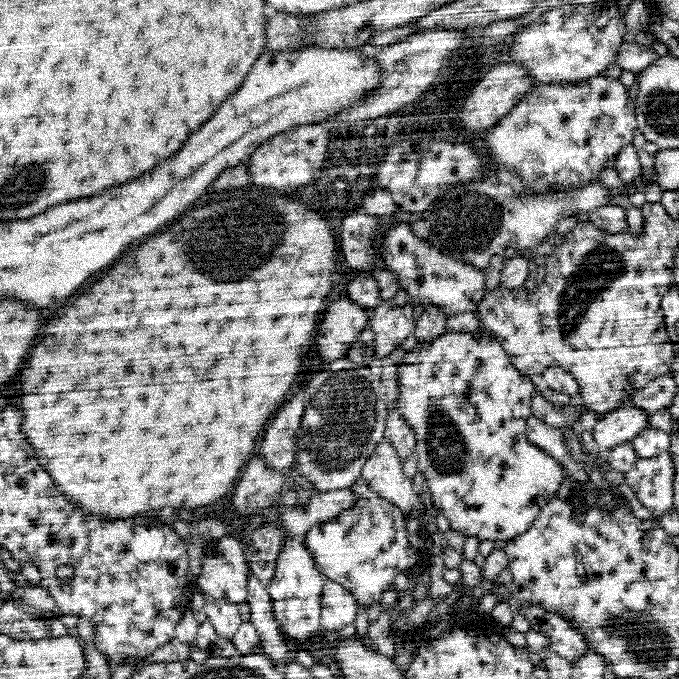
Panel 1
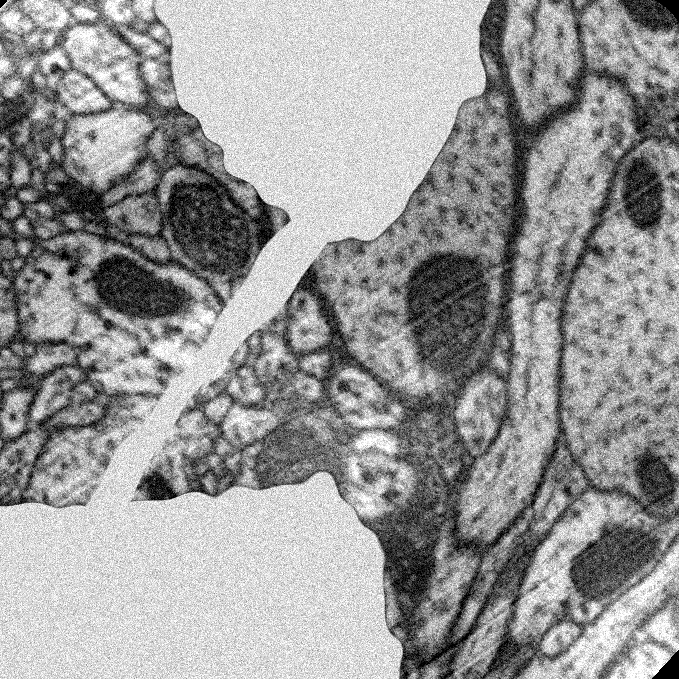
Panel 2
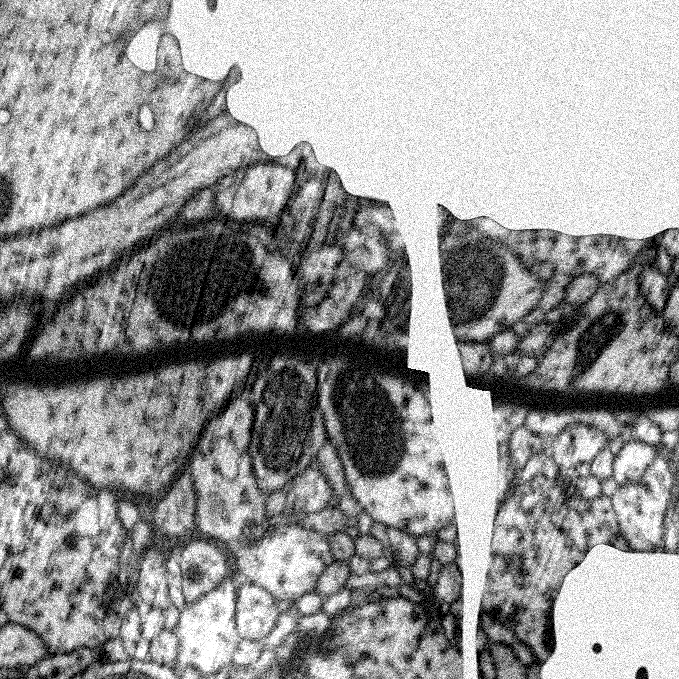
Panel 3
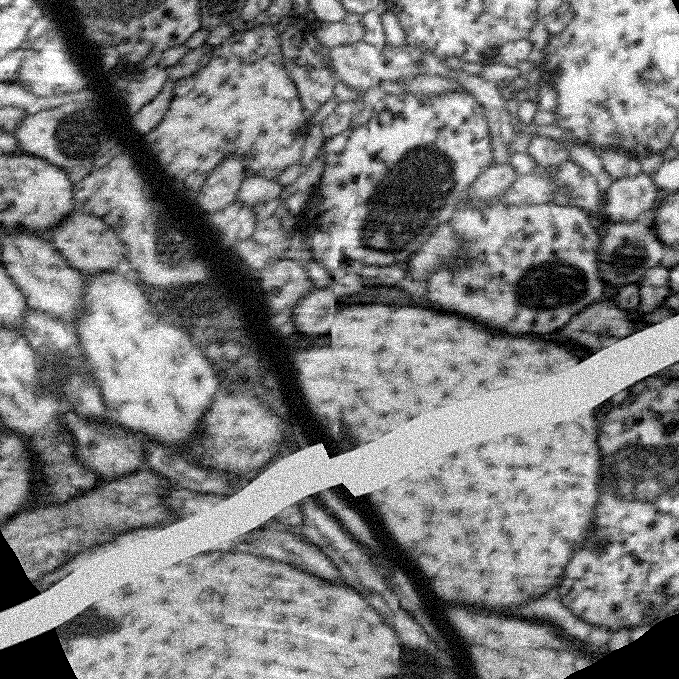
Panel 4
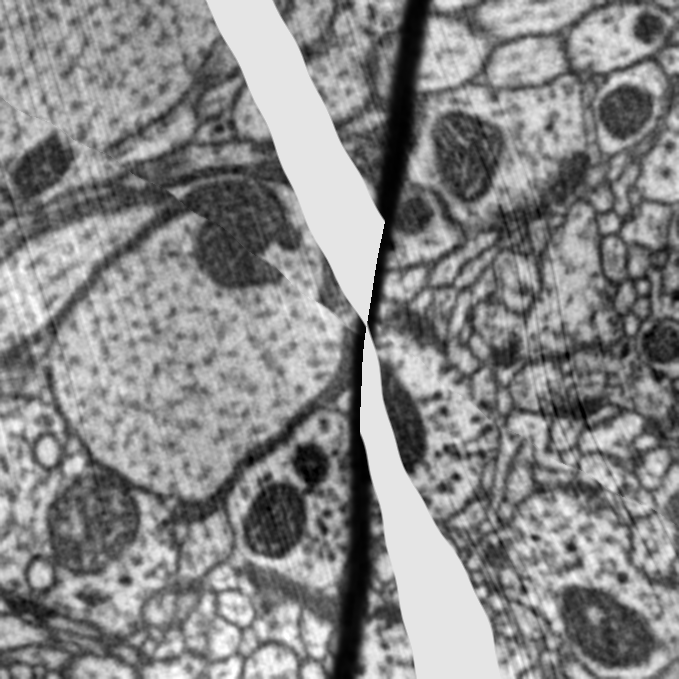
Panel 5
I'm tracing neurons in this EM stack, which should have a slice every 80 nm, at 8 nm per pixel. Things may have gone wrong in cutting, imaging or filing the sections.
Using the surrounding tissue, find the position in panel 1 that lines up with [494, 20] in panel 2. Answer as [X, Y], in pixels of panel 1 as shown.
[2, 395]

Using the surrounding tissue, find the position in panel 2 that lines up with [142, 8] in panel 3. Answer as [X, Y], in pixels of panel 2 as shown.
[672, 431]

